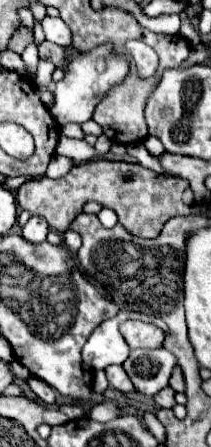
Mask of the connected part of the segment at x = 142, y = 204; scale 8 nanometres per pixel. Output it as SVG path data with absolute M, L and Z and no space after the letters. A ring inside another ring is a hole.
M87 161L81 165L75 165L67 175L61 179L41 179L41 181L29 181L19 187L17 201L21 209L27 209L31 215L41 215L47 219L47 223L57 229L59 233L65 233L71 225L71 221L81 213L83 205L87 201L97 201L103 207L109 207L117 213L119 223L137 237L153 239L161 233L163 225L177 215L191 215L191 207L187 207L181 201L181 193L189 187L189 181L181 177L167 177L157 175L141 165L123 163L123 161Z

